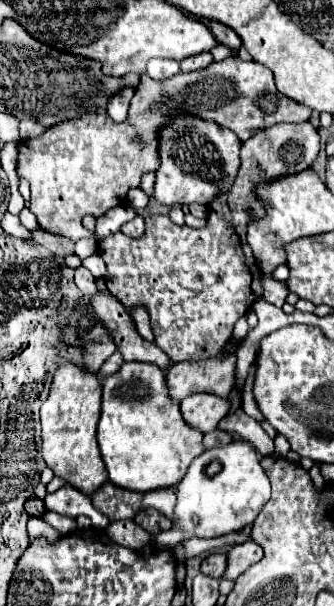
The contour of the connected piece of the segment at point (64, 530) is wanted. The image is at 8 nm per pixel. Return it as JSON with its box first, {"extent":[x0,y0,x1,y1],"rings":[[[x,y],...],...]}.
{"extent":[39,513,77,535],"rings":[[[43,513],[39,519],[45,521],[47,525],[51,525],[53,529],[57,529],[61,535],[69,535],[69,533],[75,533],[75,531],[77,531],[75,519],[61,517],[61,515],[57,515],[57,513]]]}

